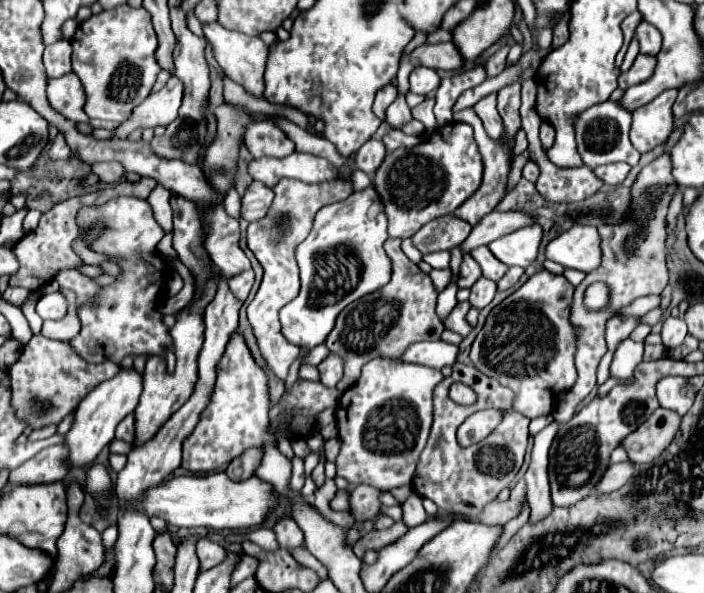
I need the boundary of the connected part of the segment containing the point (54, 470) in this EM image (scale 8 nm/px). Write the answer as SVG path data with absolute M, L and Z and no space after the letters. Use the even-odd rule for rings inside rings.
M53 445L39 451L33 459L25 461L21 467L9 473L9 479L1 489L1 495L9 495L9 491L23 485L41 485L41 483L61 481L70 471L69 465L65 463L65 456L67 456L67 449L61 445Z

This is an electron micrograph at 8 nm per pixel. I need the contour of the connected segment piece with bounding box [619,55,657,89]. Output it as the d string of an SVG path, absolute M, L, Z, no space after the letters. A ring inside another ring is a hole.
M639 55L635 59L633 67L627 73L619 75L619 89L627 89L631 85L639 85L639 83L647 81L653 75L655 65L657 65L655 57L651 57L651 55Z

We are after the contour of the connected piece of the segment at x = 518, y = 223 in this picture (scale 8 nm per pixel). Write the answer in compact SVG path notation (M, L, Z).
M493 211L479 225L473 227L469 239L461 243L465 253L471 253L479 245L489 245L491 241L509 235L525 225L535 225L535 217L525 211Z

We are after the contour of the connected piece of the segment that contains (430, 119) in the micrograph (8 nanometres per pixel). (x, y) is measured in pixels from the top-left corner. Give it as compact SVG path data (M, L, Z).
M429 95L429 97L425 97L425 101L421 105L411 109L413 117L417 121L421 121L425 125L425 129L437 129L437 119L435 119L435 113L433 113L433 105L435 105L435 99L433 99L433 95Z

